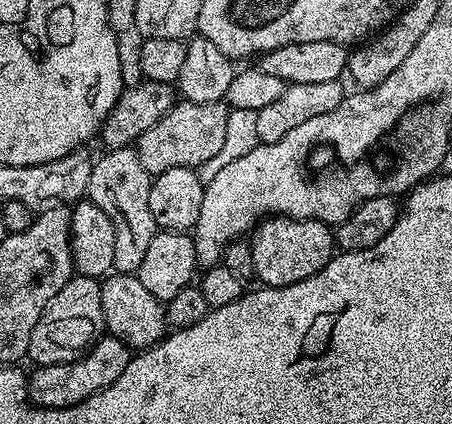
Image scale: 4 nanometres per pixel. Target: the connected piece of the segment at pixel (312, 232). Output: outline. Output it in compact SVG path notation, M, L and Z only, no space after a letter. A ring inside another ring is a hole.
M269 216L251 231L252 266L265 286L289 286L314 276L334 256L334 230L313 218Z

